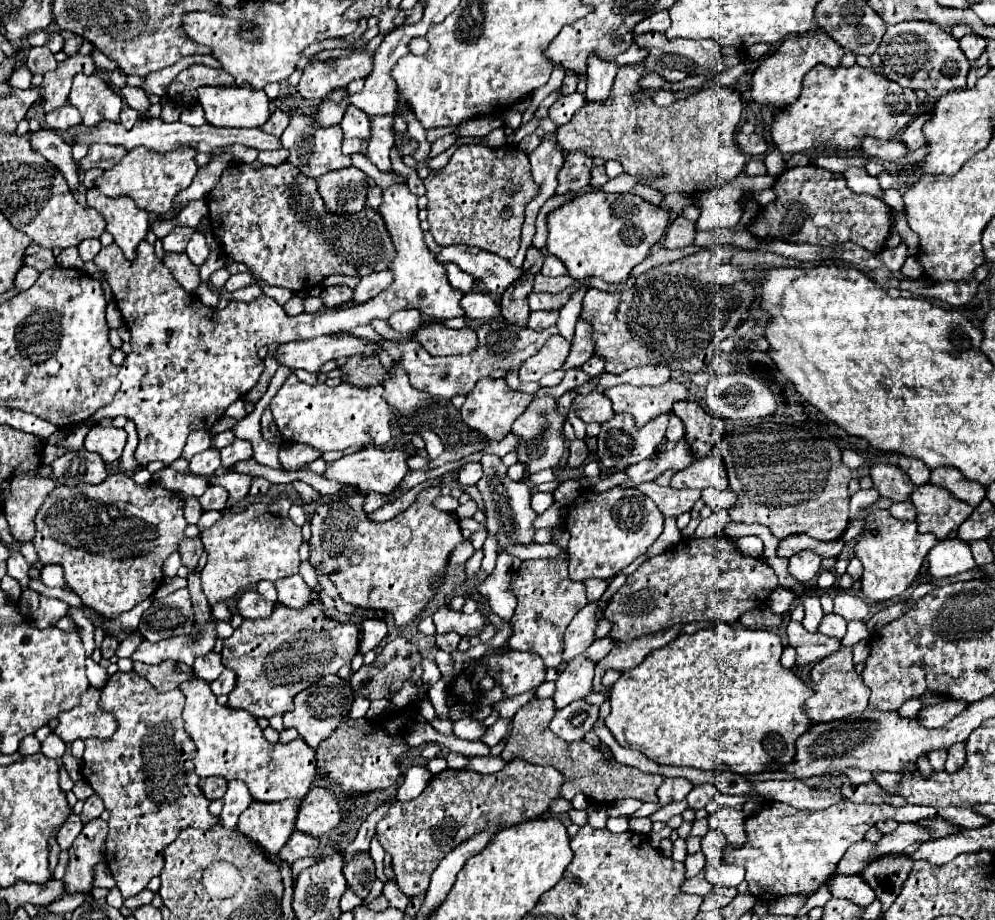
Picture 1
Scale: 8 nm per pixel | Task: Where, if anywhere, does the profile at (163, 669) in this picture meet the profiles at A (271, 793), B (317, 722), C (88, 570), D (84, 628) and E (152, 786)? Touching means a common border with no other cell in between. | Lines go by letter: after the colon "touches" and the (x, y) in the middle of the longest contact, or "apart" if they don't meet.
A: touches (182, 682)
B: apart
C: apart
D: apart
E: touches (152, 684)

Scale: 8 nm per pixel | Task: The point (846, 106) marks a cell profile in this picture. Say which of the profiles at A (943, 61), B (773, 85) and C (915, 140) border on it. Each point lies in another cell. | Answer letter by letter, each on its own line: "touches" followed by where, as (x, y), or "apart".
A: touches (896, 82)
B: touches (802, 80)
C: touches (907, 125)

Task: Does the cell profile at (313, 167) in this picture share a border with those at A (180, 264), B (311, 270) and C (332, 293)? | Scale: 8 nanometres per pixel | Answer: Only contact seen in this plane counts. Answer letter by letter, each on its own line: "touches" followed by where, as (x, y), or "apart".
A: apart
B: touches (300, 170)
C: apart

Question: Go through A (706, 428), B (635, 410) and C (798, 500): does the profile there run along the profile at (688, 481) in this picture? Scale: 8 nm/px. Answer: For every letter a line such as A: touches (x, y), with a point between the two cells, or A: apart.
A: touches (706, 454)
B: apart
C: touches (725, 466)

